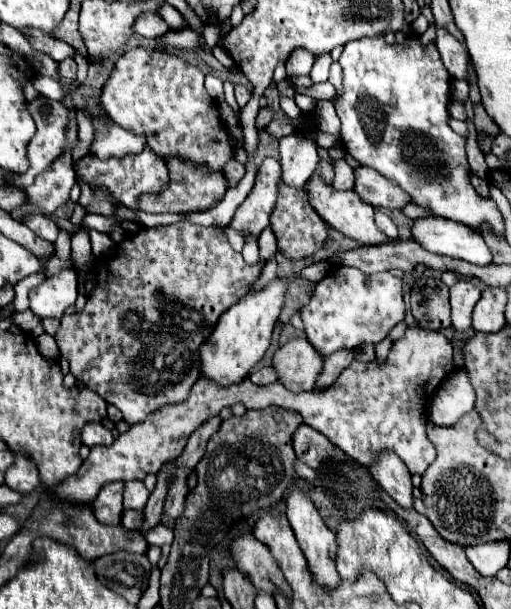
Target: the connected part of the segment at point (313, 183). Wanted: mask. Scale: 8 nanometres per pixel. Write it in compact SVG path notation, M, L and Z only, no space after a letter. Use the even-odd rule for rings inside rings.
M317 177L307 183L307 191L309 191L309 201L311 201L313 209L319 213L319 217L323 221L327 221L333 229L341 231L345 237L355 239L357 243L363 243L363 245L383 245L383 243L391 241L391 239L387 239L387 235L383 235L375 227L373 207L367 205L367 203L363 203L359 199L359 195L355 195L355 191L333 191L331 185L323 183Z

